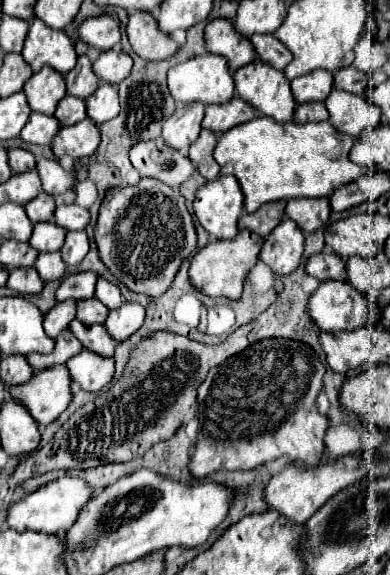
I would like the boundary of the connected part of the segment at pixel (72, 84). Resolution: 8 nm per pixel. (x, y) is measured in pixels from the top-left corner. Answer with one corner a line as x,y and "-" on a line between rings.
78,56
78,64
66,74
66,86
68,94
78,98
88,98
96,92
100,80
92,74
92,62
88,56

